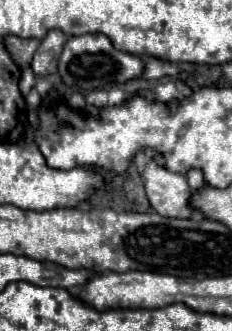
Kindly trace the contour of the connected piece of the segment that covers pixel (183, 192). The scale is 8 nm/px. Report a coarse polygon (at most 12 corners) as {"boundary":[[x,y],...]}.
{"boundary":[[151,160],[143,172],[153,210],[193,218],[187,178]]}

